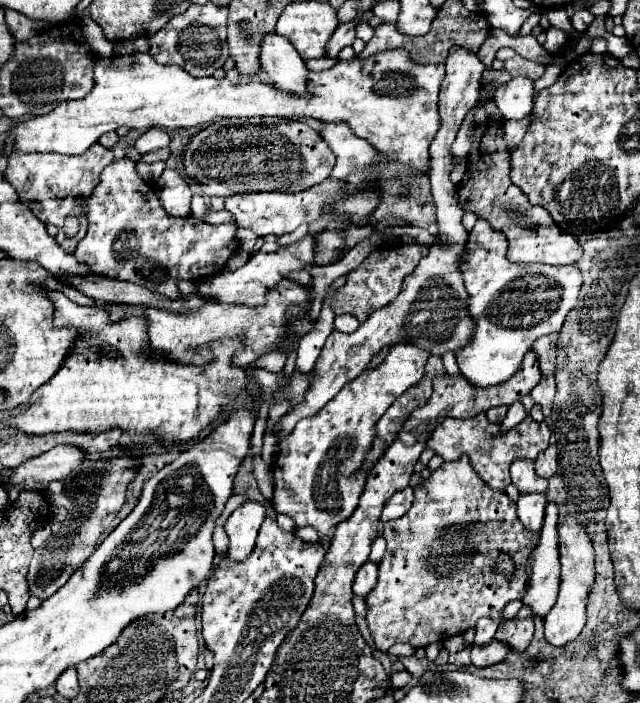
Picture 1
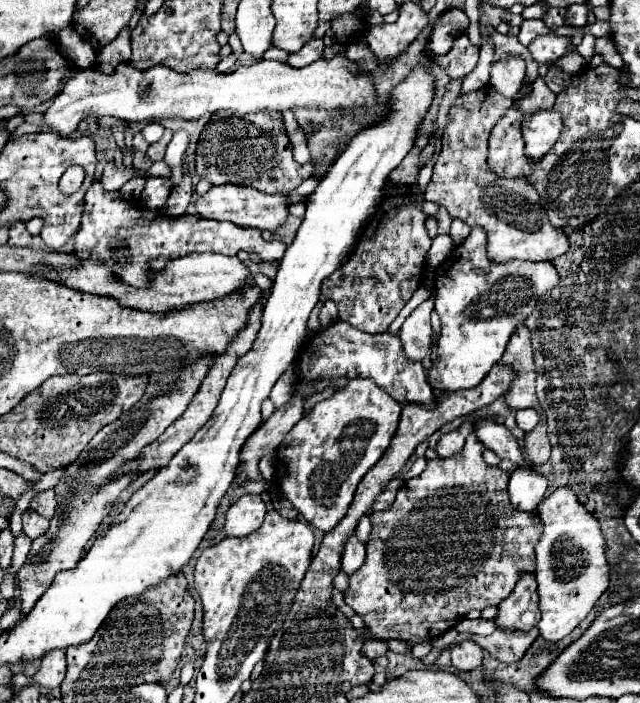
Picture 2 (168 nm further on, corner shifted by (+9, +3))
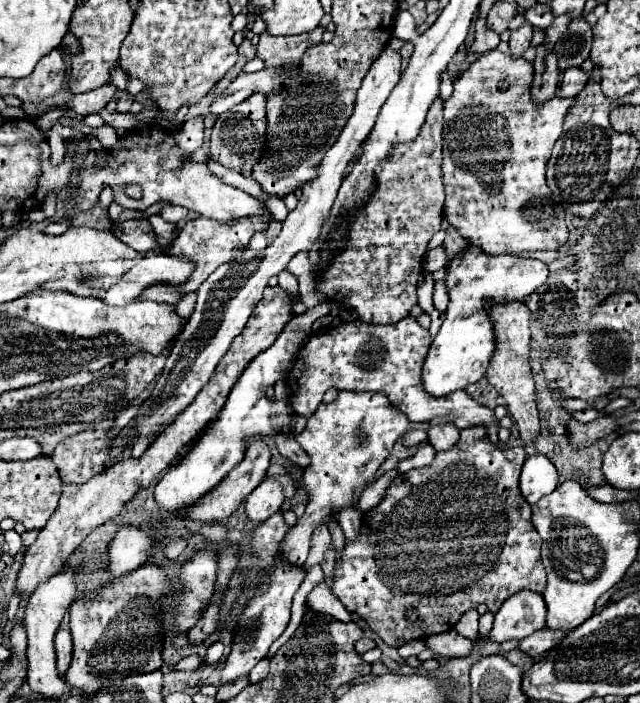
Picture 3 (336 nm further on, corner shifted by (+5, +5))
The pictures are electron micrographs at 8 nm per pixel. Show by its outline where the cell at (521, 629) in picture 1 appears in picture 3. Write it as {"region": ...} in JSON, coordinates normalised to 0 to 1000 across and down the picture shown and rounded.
{"region":[[[842,895],[839,900],[820,906],[811,912],[811,923],[830,935],[842,935],[852,926],[864,923],[877,909],[883,906],[883,900],[870,900],[861,895]]]}

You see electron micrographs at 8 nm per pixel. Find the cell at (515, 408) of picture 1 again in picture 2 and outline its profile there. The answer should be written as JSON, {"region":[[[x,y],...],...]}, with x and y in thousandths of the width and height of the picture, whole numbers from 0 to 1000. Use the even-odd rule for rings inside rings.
{"region":[[[736,616],[727,627],[727,636],[720,639],[720,644],[711,644],[698,653],[692,650],[680,650],[680,653],[670,653],[667,656],[667,664],[664,670],[648,679],[648,681],[639,681],[630,687],[630,693],[620,698],[620,707],[617,707],[617,716],[605,724],[605,727],[580,727],[577,730],[577,738],[580,738],[580,761],[577,761],[577,770],[570,772],[570,781],[573,781],[573,792],[570,792],[570,801],[552,815],[545,818],[545,835],[542,841],[536,844],[539,849],[539,858],[558,872],[567,878],[567,883],[577,889],[577,895],[598,912],[608,912],[608,909],[627,909],[627,912],[636,912],[636,915],[655,915],[655,912],[677,912],[683,906],[689,906],[692,900],[698,900],[702,895],[708,895],[717,883],[723,883],[723,878],[736,869],[736,866],[748,866],[755,869],[758,863],[764,861],[780,861],[805,835],[805,829],[811,826],[814,818],[820,815],[836,815],[836,775],[839,770],[845,767],[845,755],[848,755],[848,747],[842,744],[842,735],[836,730],[820,730],[820,727],[808,727],[805,721],[798,721],[795,716],[795,701],[792,701],[792,687],[795,687],[795,673],[789,673],[783,664],[761,664],[761,659],[755,656],[752,644],[758,642],[758,633],[742,624],[742,616]],[[661,826],[673,826],[673,829],[692,829],[692,832],[683,832],[683,838],[673,838],[673,841],[661,841]],[[695,826],[702,829],[702,838],[695,838]],[[705,826],[717,826],[714,835],[705,832]]]}

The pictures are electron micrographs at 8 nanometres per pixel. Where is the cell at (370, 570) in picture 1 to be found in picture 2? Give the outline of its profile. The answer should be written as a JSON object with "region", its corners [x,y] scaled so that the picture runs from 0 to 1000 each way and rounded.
{"region":[[[548,761],[545,772],[539,772],[539,784],[533,787],[533,807],[542,818],[548,818],[567,804],[567,798],[570,798],[570,775],[555,761]]]}

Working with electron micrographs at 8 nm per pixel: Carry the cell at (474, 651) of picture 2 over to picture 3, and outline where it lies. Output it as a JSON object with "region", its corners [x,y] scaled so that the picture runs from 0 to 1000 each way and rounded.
{"region":[[[711,895],[667,906],[667,920],[673,920],[683,935],[695,935],[695,937],[705,937],[705,935],[723,937],[723,935],[733,935],[739,926],[739,915],[720,906]]]}

